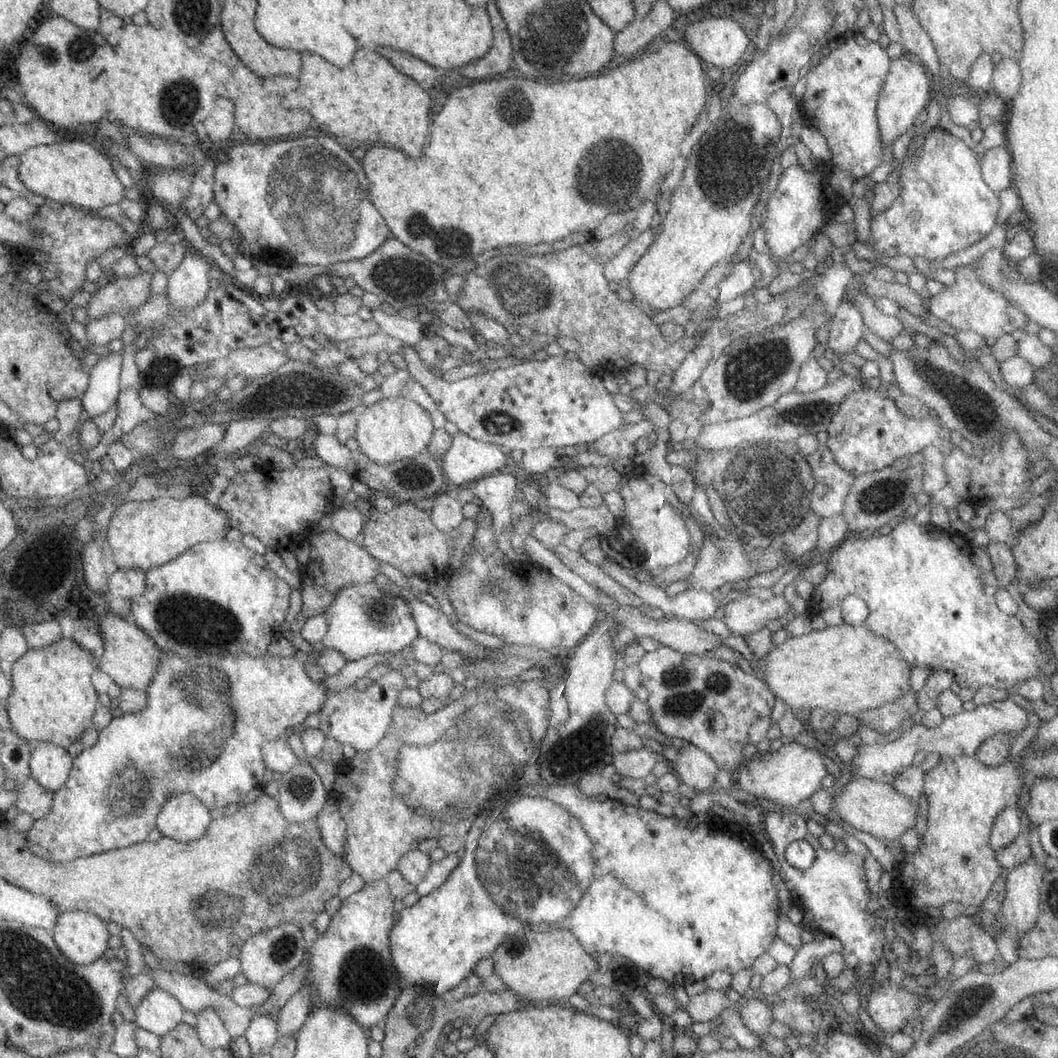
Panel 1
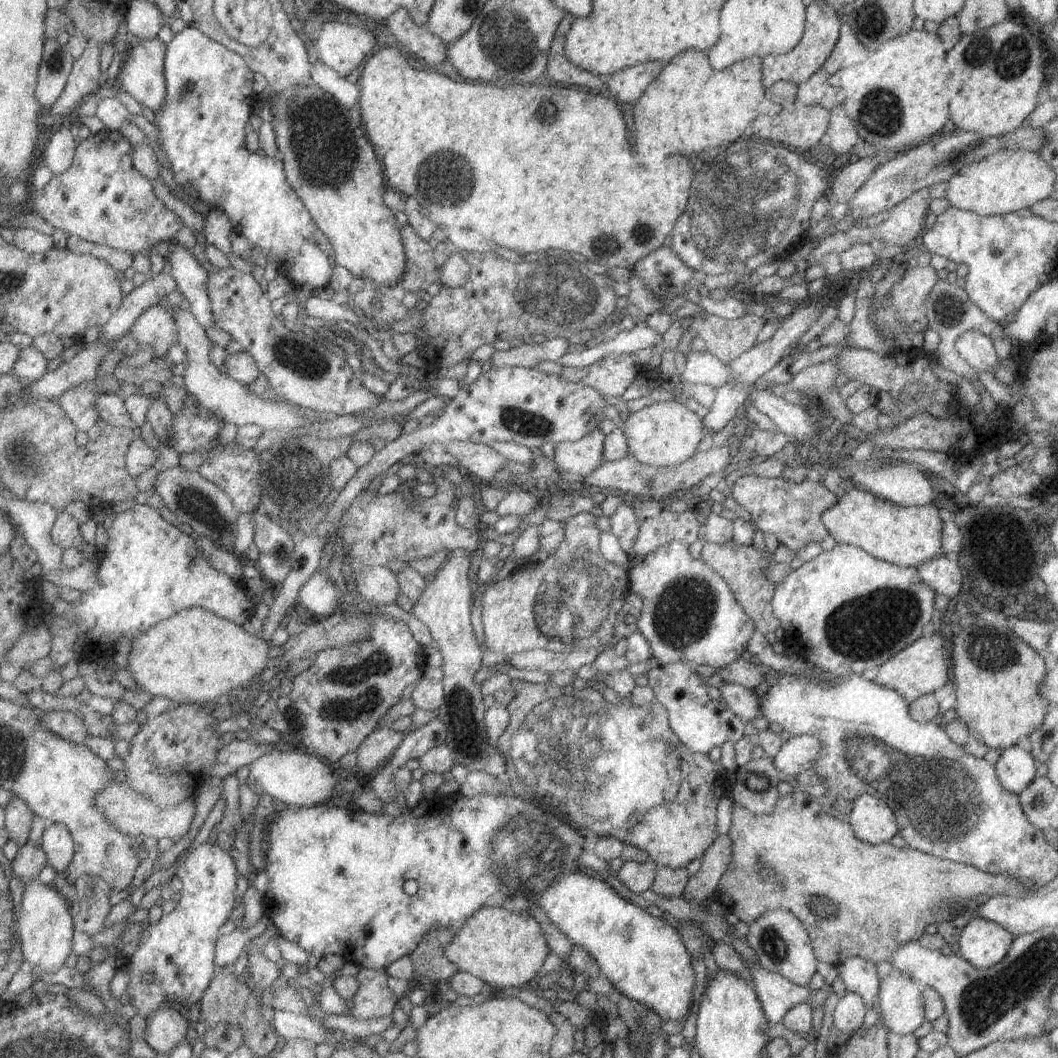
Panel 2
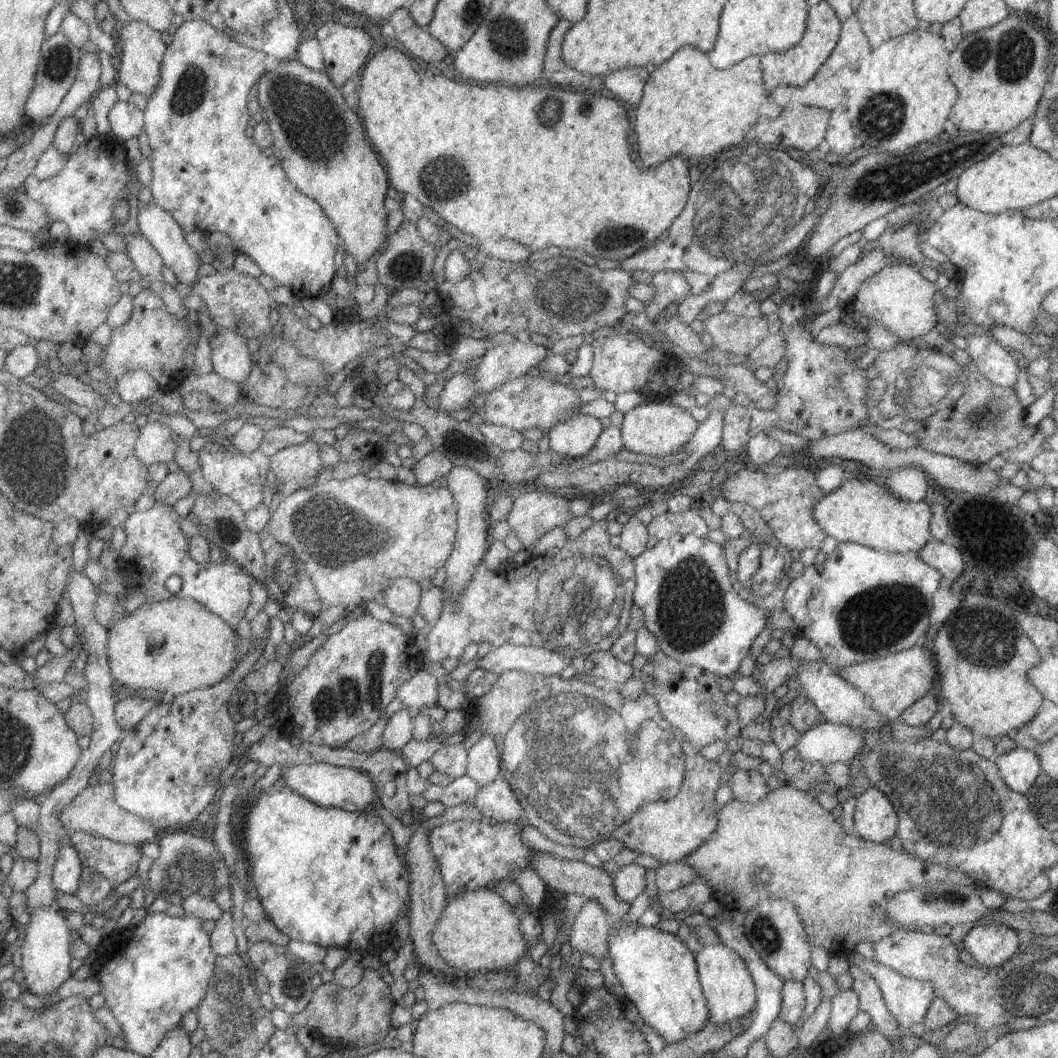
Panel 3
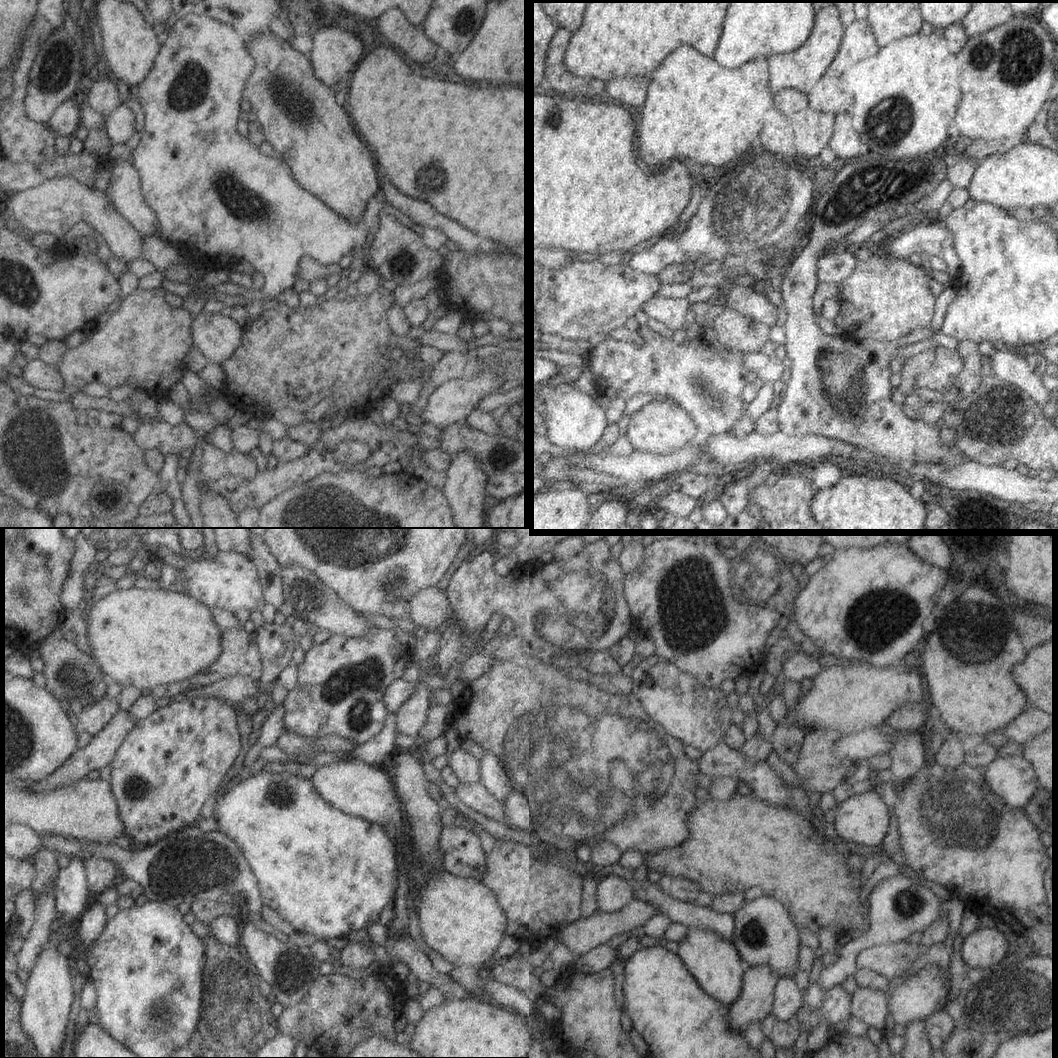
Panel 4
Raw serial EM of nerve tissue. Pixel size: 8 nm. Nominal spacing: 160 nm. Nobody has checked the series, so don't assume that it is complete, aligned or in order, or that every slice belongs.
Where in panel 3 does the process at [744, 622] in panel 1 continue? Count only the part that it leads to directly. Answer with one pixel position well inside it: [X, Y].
[356, 535]

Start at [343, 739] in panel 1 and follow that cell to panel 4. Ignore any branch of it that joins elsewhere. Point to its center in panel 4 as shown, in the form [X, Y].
[698, 717]

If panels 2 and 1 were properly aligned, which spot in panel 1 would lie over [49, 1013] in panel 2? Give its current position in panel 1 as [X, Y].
[1005, 1019]

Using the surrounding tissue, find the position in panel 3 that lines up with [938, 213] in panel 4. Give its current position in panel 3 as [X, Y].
[934, 210]

